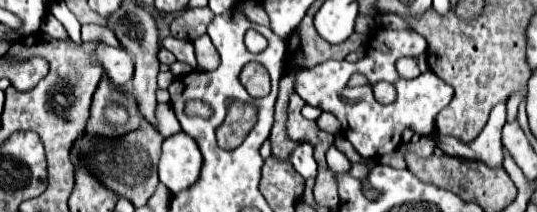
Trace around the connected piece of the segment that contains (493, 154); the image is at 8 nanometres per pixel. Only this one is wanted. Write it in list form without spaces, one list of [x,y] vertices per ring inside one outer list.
[[[498,104],[498,106],[492,108],[490,120],[476,140],[464,144],[464,142],[458,142],[456,138],[438,138],[436,134],[434,134],[434,140],[436,140],[438,148],[442,148],[450,156],[464,156],[464,158],[470,158],[470,160],[480,160],[482,164],[490,164],[490,168],[500,168],[502,162],[504,162],[504,152],[502,152],[502,144],[500,144],[500,132],[502,132],[504,124],[506,124],[506,104]]]

